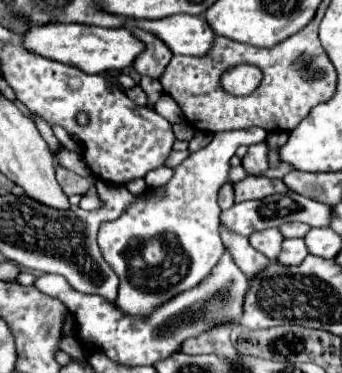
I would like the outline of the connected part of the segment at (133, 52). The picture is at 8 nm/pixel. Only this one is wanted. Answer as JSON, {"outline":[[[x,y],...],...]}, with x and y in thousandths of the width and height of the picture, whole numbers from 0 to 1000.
{"outline":[[[240,62],[94,67],[70,88],[64,126],[117,153],[228,180],[263,201],[287,201],[327,185],[363,185],[386,174],[386,158],[415,137],[415,115],[368,78],[304,78],[304,72],[240,67]]]}

